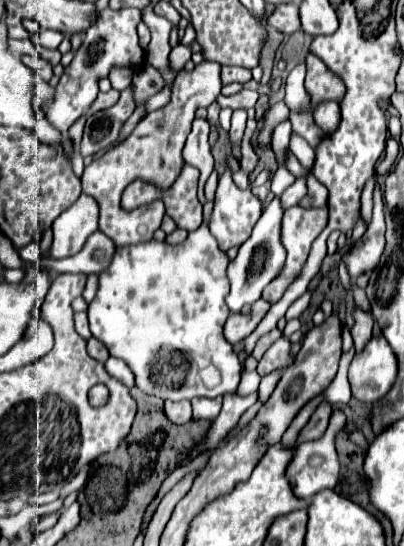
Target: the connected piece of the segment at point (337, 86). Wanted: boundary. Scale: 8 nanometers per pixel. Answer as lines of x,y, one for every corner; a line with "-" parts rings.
307,54
307,76
305,76
305,90
309,90
309,98
311,98
311,112
317,108
317,104
335,100
341,102
341,98
345,96
345,84
343,80
333,74
325,62
321,62
321,58
317,58
315,54

